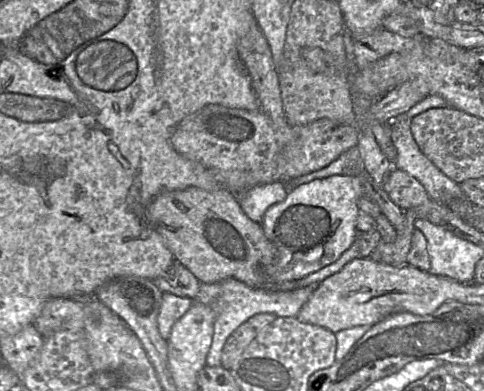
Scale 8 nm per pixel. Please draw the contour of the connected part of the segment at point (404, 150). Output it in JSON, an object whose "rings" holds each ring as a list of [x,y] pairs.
{"rings":[[[427,95],[419,102],[417,102],[410,110],[402,117],[386,124],[390,131],[390,137],[394,147],[396,148],[397,155],[393,161],[393,168],[406,172],[412,177],[416,178],[425,188],[431,200],[439,203],[448,204],[451,201],[459,201],[459,199],[466,198],[460,187],[460,184],[454,182],[452,179],[442,173],[419,149],[416,144],[411,130],[410,120],[429,109],[450,107],[447,102],[438,95]]]}

